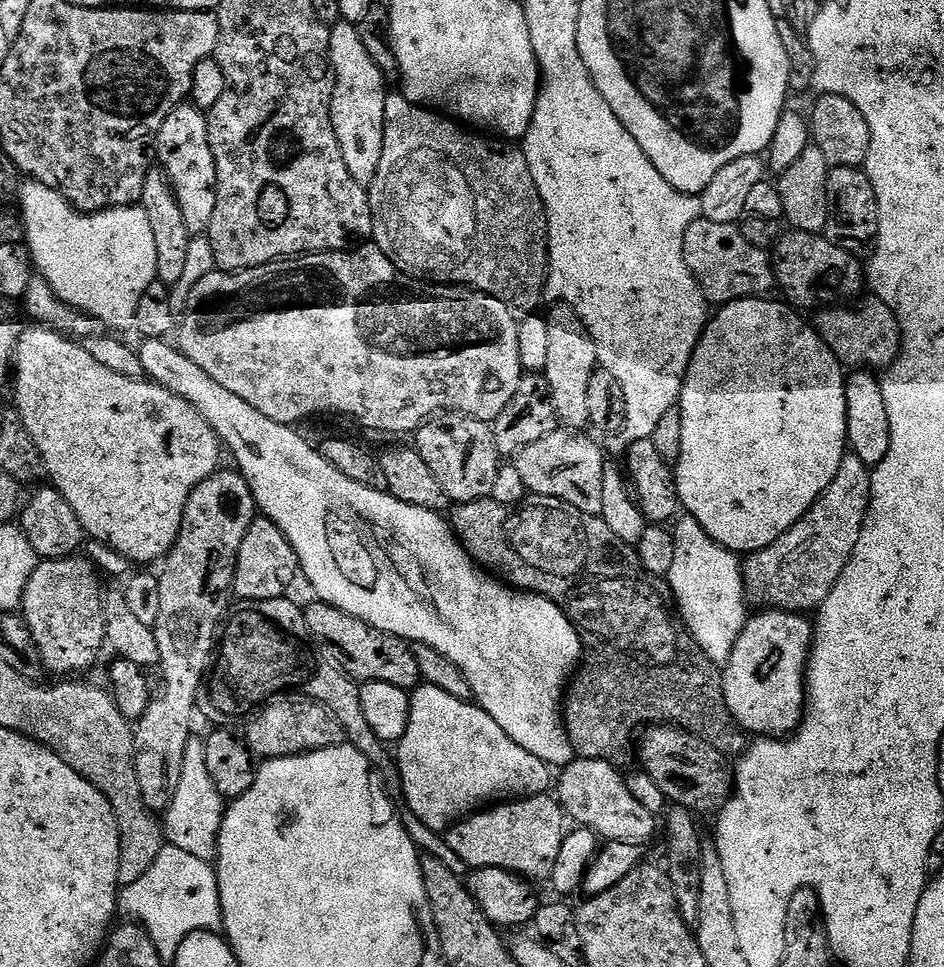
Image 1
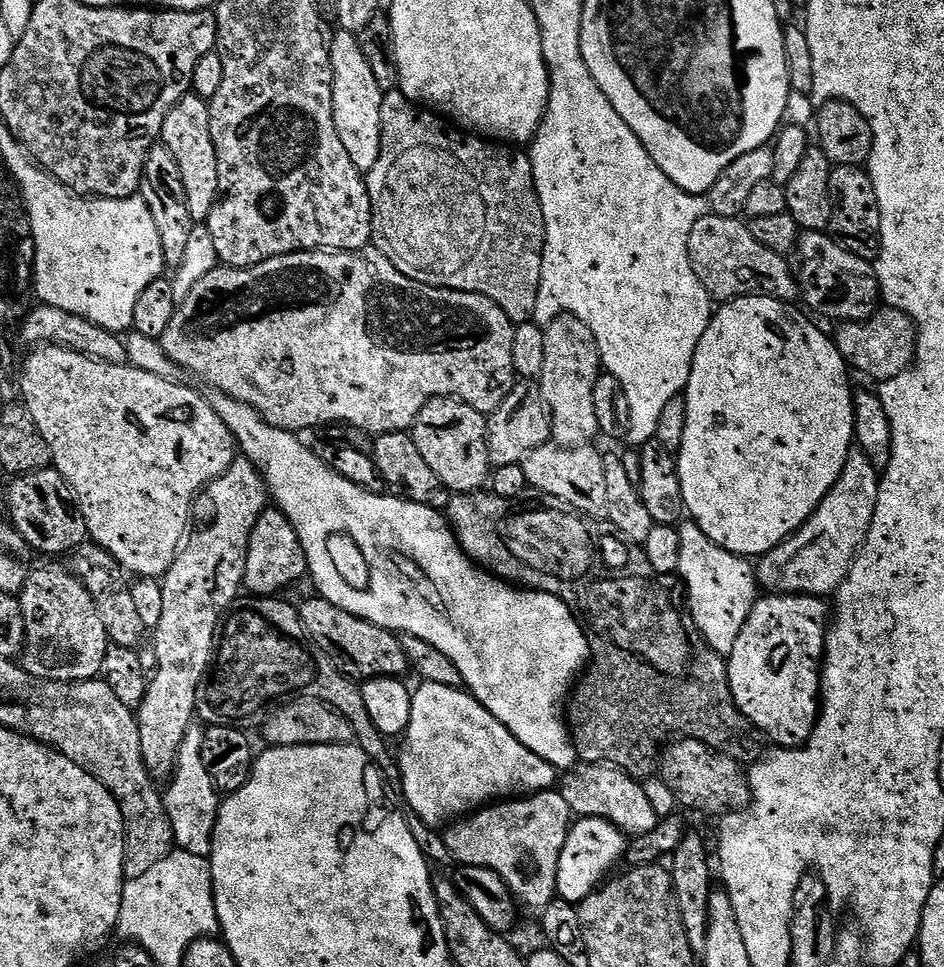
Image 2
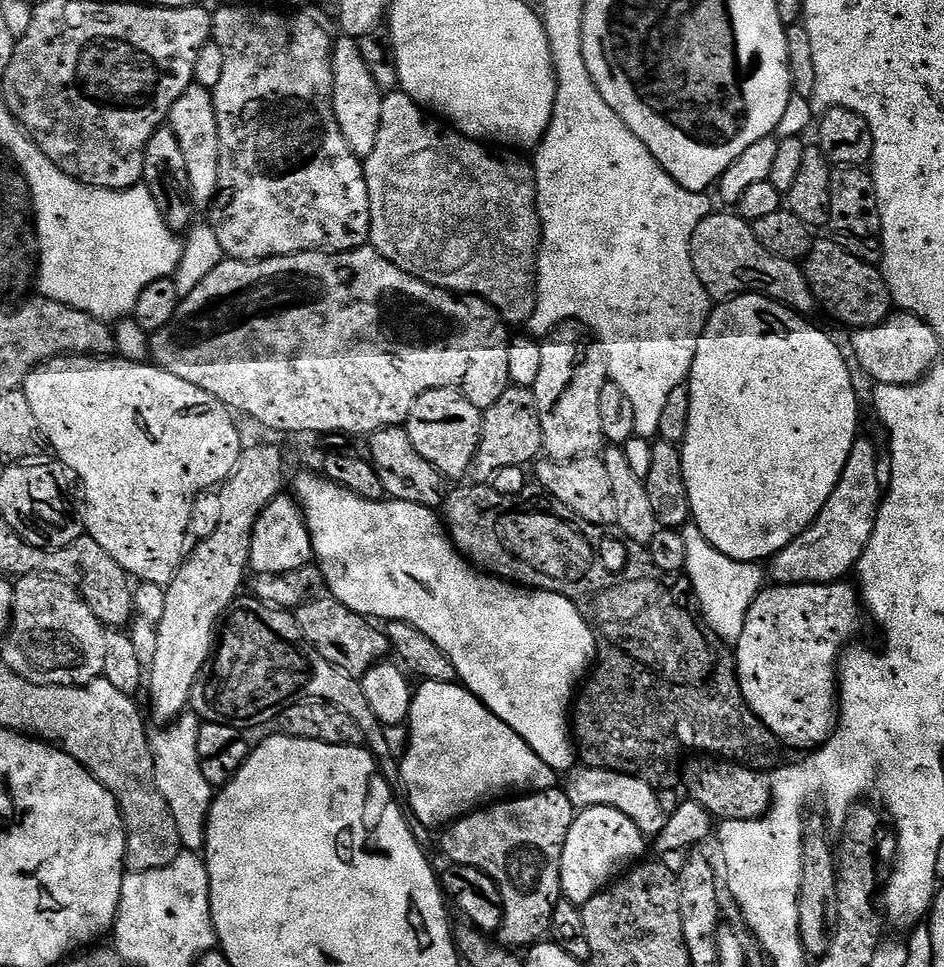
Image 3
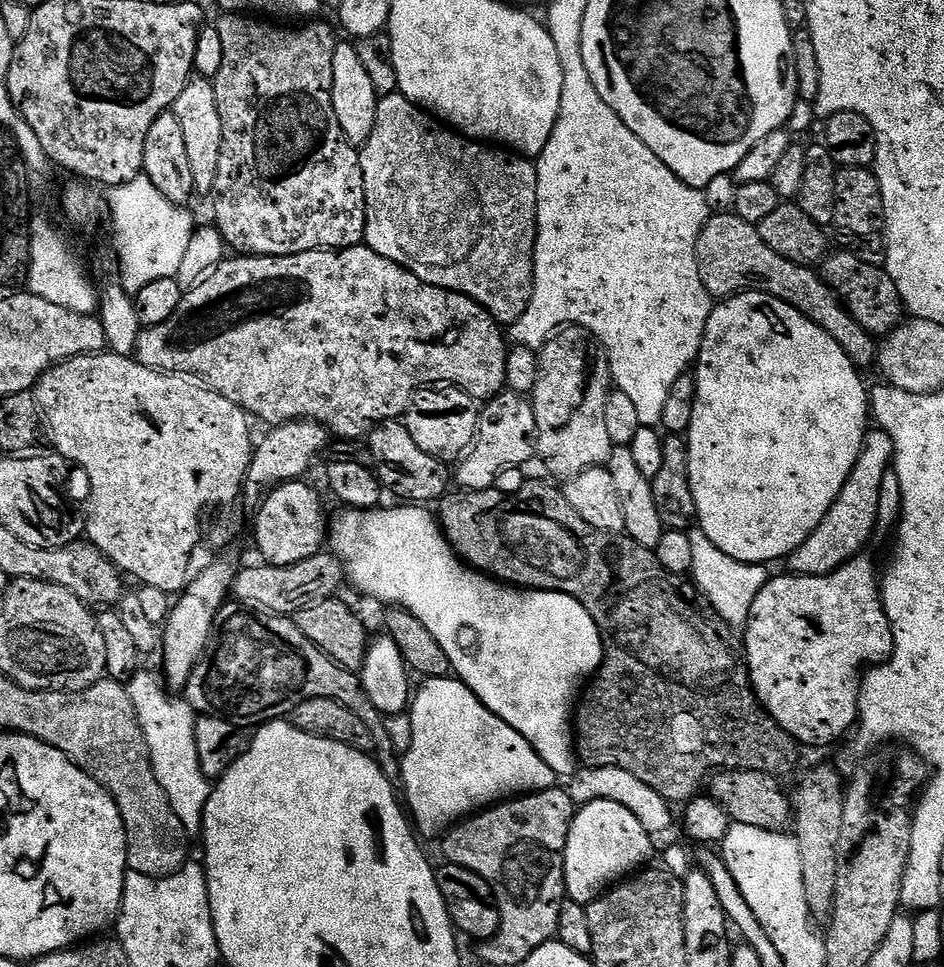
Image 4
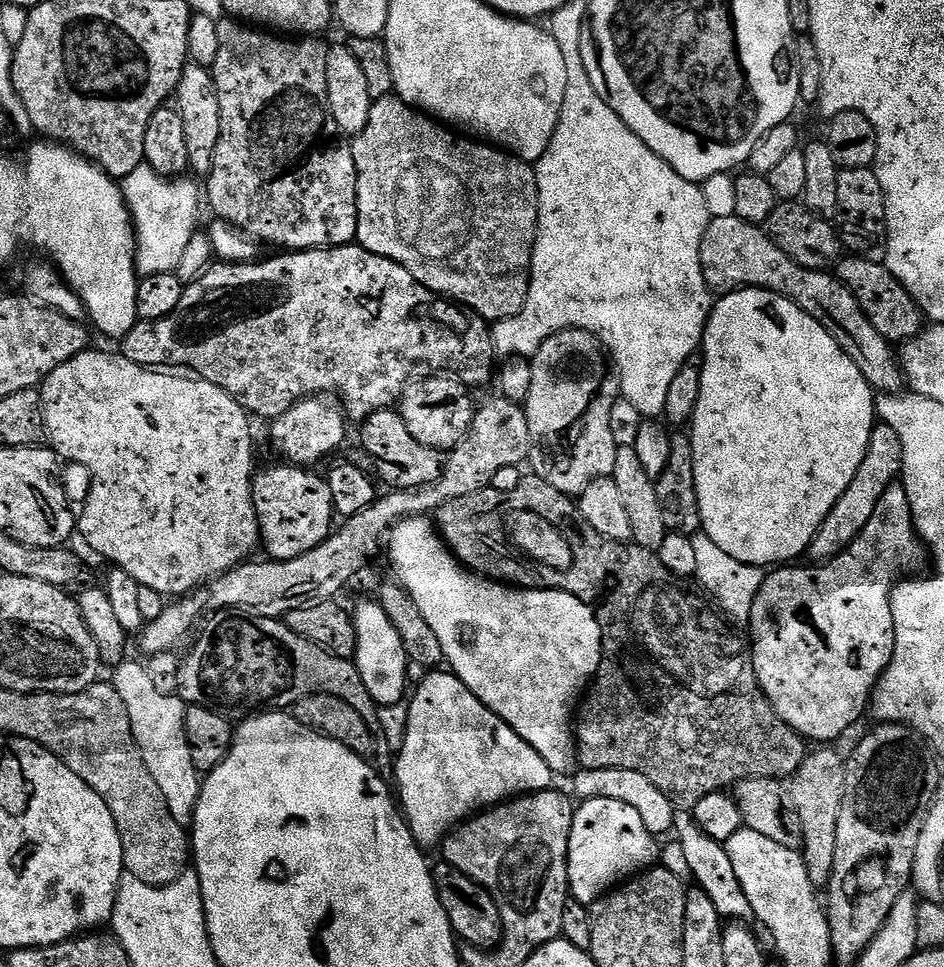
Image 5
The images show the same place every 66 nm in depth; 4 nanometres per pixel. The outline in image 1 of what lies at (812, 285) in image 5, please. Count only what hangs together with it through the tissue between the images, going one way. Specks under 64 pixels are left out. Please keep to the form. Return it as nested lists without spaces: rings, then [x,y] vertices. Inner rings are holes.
[[[703,218],[694,221],[690,230],[686,230],[684,257],[686,266],[690,266],[698,286],[712,306],[723,306],[735,300],[764,298],[771,293],[768,292],[771,288],[777,287],[769,253],[758,246],[750,246],[750,242],[742,238],[736,224],[710,222]]]

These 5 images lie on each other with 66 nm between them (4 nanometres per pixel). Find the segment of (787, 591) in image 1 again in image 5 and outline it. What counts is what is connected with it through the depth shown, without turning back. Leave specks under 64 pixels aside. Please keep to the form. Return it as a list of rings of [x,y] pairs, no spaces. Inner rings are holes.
[[[883,422],[877,423],[876,429],[872,431],[872,441],[868,447],[868,453],[858,474],[854,476],[854,482],[850,484],[846,494],[842,494],[842,498],[834,506],[834,510],[830,512],[823,526],[820,527],[814,542],[808,547],[807,555],[816,559],[813,561],[827,562],[851,546],[854,538],[858,538],[858,534],[866,526],[866,522],[870,522],[870,518],[874,514],[874,506],[878,506],[882,494],[901,475],[901,472],[898,434],[894,434],[890,425]]]

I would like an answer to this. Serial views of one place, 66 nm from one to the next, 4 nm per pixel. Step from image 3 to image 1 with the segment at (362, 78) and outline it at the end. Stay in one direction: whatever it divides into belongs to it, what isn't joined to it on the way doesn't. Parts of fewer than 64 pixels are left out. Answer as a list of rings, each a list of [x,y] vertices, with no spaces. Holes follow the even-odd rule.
[[[341,22],[331,25],[328,62],[334,77],[331,113],[338,146],[342,150],[342,158],[346,158],[346,170],[350,170],[354,182],[367,186],[371,184],[374,174],[378,174],[378,162],[382,158],[384,111],[388,97],[384,88],[386,77],[374,58],[366,54],[366,46],[362,46],[360,30],[355,24]]]

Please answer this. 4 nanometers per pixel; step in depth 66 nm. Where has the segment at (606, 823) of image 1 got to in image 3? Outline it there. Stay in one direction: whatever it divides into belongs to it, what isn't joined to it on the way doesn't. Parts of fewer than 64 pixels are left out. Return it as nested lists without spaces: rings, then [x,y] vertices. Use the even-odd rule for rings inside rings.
[[[587,766],[573,767],[567,773],[562,790],[570,798],[570,802],[578,810],[593,808],[594,806],[610,806],[614,810],[622,810],[634,826],[644,833],[645,837],[655,838],[666,826],[668,816],[662,810],[662,803],[659,802],[660,793],[657,789],[650,787],[642,778],[634,778],[630,774],[612,772],[608,768],[589,768]]]

